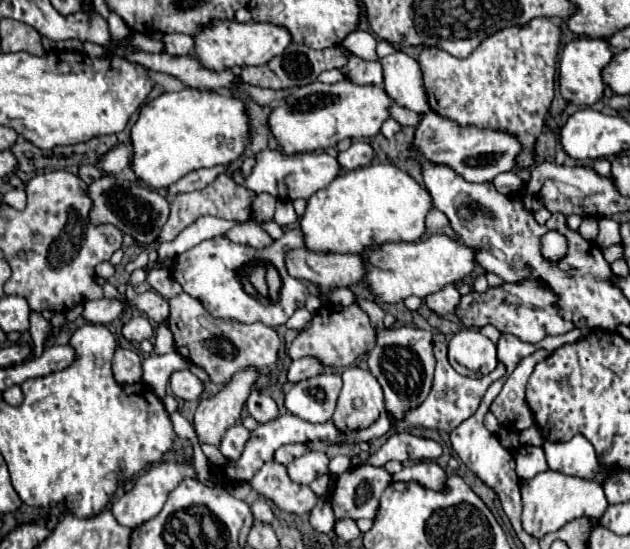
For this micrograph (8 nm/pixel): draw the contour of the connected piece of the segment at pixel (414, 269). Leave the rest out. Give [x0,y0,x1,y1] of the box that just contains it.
[364,235,476,303]

